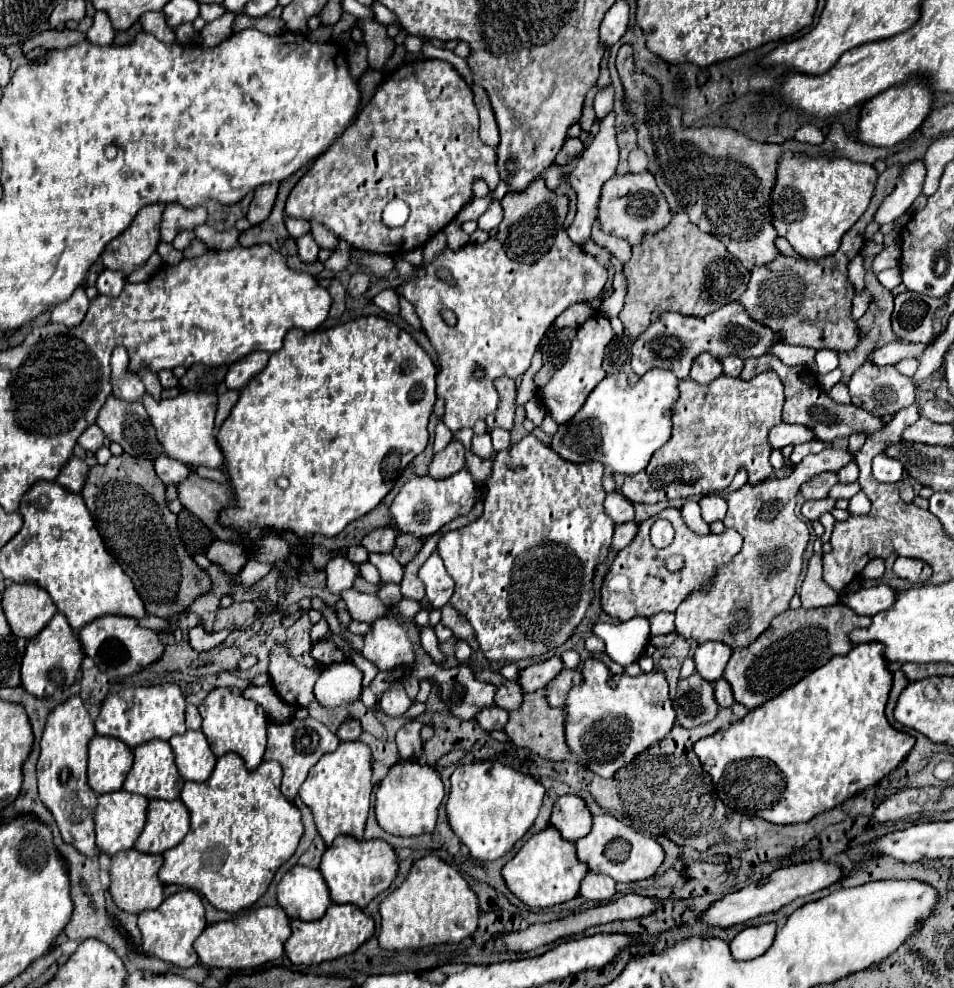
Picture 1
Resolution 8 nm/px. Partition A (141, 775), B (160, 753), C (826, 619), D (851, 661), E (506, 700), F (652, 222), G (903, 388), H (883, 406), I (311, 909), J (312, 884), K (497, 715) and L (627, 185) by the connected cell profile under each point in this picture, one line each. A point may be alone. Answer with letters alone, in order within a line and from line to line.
A B
C
D
E
F L
G H
I J
K

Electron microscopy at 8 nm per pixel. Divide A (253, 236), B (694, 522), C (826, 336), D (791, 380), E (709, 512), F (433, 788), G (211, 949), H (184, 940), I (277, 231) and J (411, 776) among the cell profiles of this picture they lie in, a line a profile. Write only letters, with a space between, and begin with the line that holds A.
A I
B
C
D
E
F J
G
H

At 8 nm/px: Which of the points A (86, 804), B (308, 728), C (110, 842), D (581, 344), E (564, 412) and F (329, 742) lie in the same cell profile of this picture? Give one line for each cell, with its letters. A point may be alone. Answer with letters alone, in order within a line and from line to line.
A
B F
C
D E

